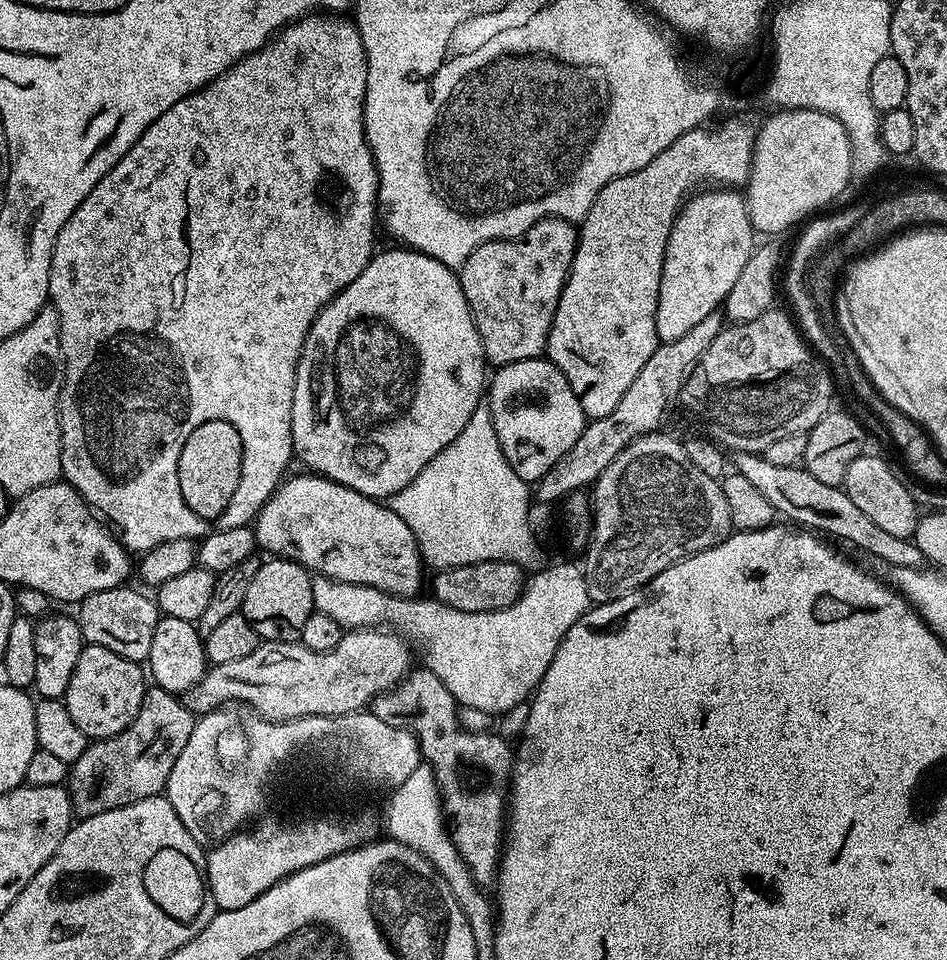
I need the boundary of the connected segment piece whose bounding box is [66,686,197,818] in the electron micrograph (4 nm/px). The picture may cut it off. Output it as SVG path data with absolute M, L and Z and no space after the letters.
M155 686L149 687L131 726L117 736L91 741L88 748L82 750L82 754L69 767L66 787L68 796L72 799L73 813L80 818L93 816L106 810L125 808L142 798L161 795L170 778L170 770L174 770L174 762L178 762L178 754L182 754L186 741L190 739L190 730L194 730L196 722L197 717L184 705L177 693Z

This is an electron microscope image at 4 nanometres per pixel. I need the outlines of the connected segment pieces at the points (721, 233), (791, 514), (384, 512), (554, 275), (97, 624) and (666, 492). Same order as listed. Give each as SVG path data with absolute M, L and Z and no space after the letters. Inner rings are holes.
M728 186L700 190L685 199L666 246L662 262L662 282L656 311L656 338L674 342L682 338L706 314L717 311L730 294L738 274L746 267L754 247L754 229L748 201Z
M737 452L731 457L731 467L742 478L753 484L770 501L773 513L785 516L785 521L796 526L803 526L817 533L833 532L860 548L865 548L872 556L877 556L884 566L893 568L923 568L926 561L922 550L910 540L903 540L886 530L881 530L864 511L858 510L854 502L844 492L843 487L826 486L814 474L807 472L800 464L794 466L774 466L763 454L758 452ZM733 459L733 460L732 460ZM788 519L788 520L787 520Z
M289 475L260 507L254 521L257 545L276 558L293 556L296 563L304 565L309 572L328 576L331 580L370 586L389 592L391 596L415 597L426 565L420 556L414 530L410 530L387 503L358 494L358 490L350 490L325 476L304 475L308 476Z
M546 216L517 240L491 240L478 246L478 250L474 250L474 254L460 265L458 275L462 292L466 294L466 302L478 326L484 358L489 365L501 368L519 360L535 360L545 355L550 326L558 310L558 298L572 268L577 235L578 228L573 221L560 216Z
M129 586L102 590L98 594L90 594L79 601L80 616L78 623L85 644L106 646L106 650L114 650L114 654L122 654L127 660L147 661L150 654L150 641L154 638L154 626L162 615L156 607L151 595L143 596Z
M660 430L647 432L630 442L630 446L626 446L626 450L622 450L610 466L606 466L591 489L592 535L586 549L588 561L583 561L582 567L588 598L593 605L605 604L630 594L678 561L718 546L734 531L730 506L726 506L726 494L722 494L720 480L702 474L702 470L686 458L683 443L662 433Z

